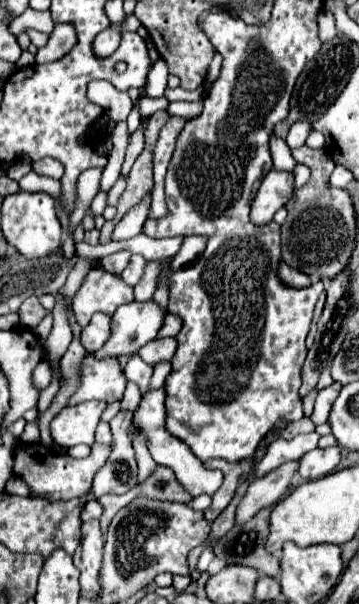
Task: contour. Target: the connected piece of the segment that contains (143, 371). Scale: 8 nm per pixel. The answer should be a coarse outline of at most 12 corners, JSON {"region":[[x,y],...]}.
{"region":[[138,354],[130,356],[124,376],[136,382],[142,394],[148,392],[152,366]]}

